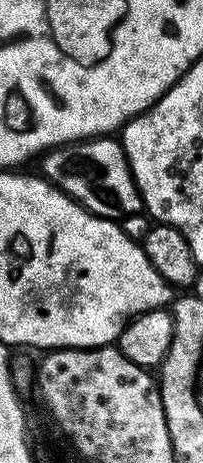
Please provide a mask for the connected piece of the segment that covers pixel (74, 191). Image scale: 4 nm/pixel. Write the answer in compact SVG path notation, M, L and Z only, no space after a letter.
M109 135L51 148L41 157L40 163L40 172L45 179L54 187L62 189L87 212L101 216L103 220L118 222L123 219L122 212L143 211L142 195L138 193L122 145Z

